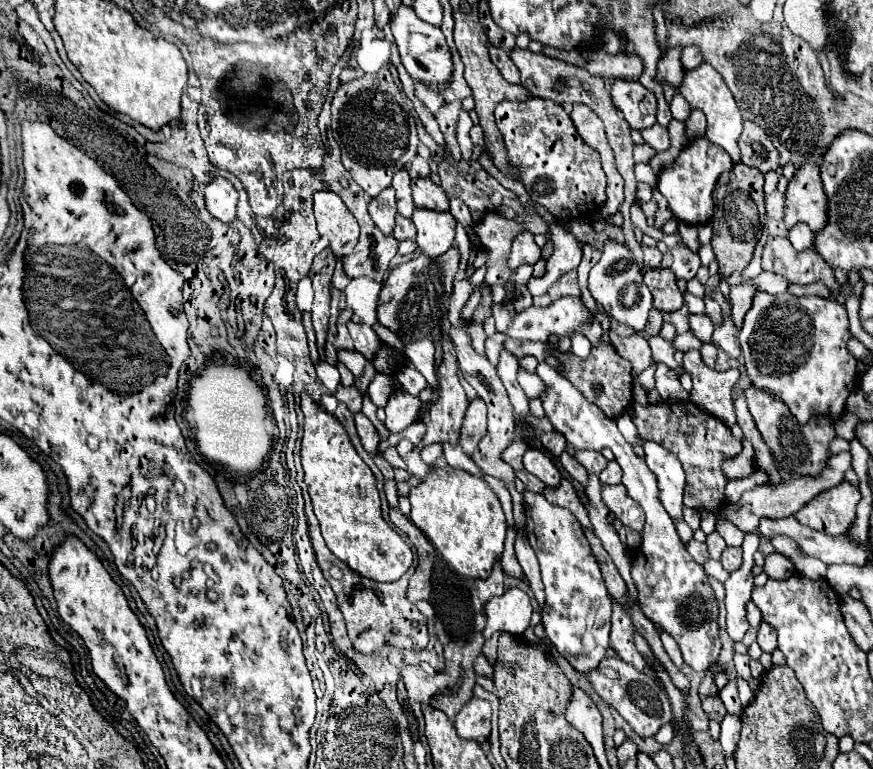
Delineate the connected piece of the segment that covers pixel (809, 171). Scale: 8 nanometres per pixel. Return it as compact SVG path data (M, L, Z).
M812 163L796 169L784 197L786 227L790 229L798 221L808 223L812 231L820 231L826 225L826 195L820 183L820 169Z

